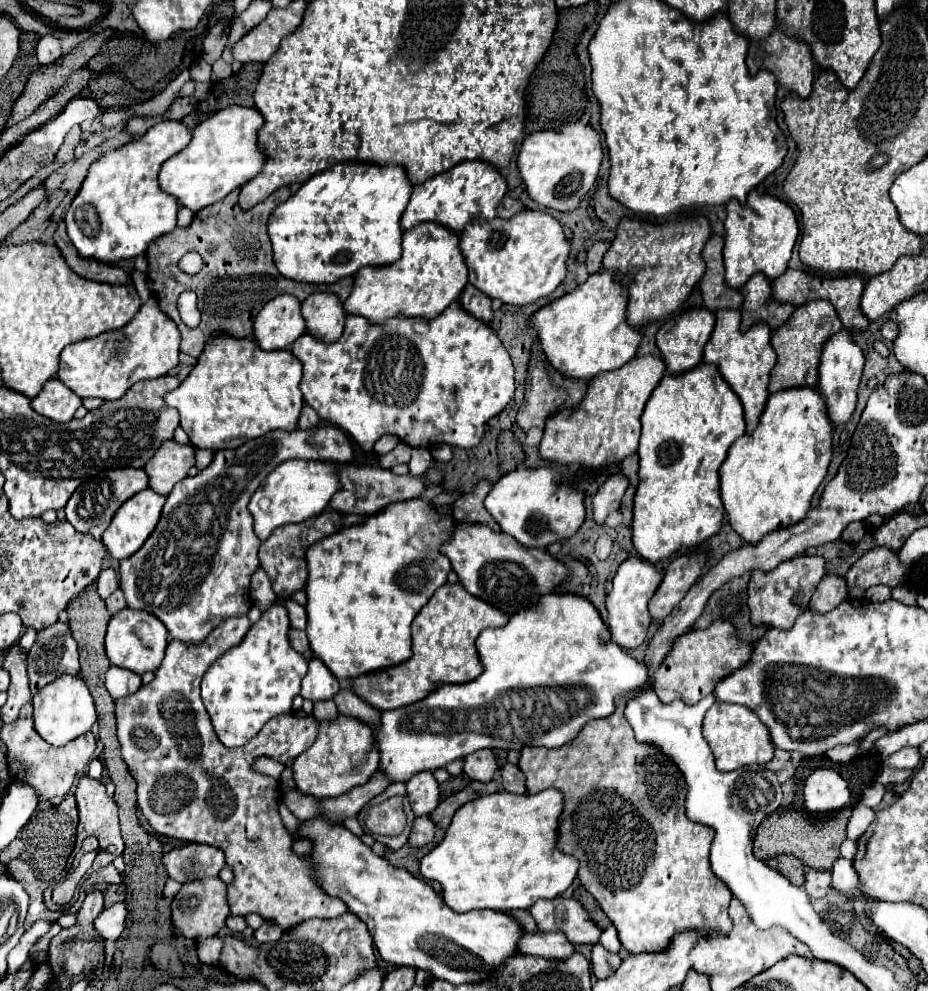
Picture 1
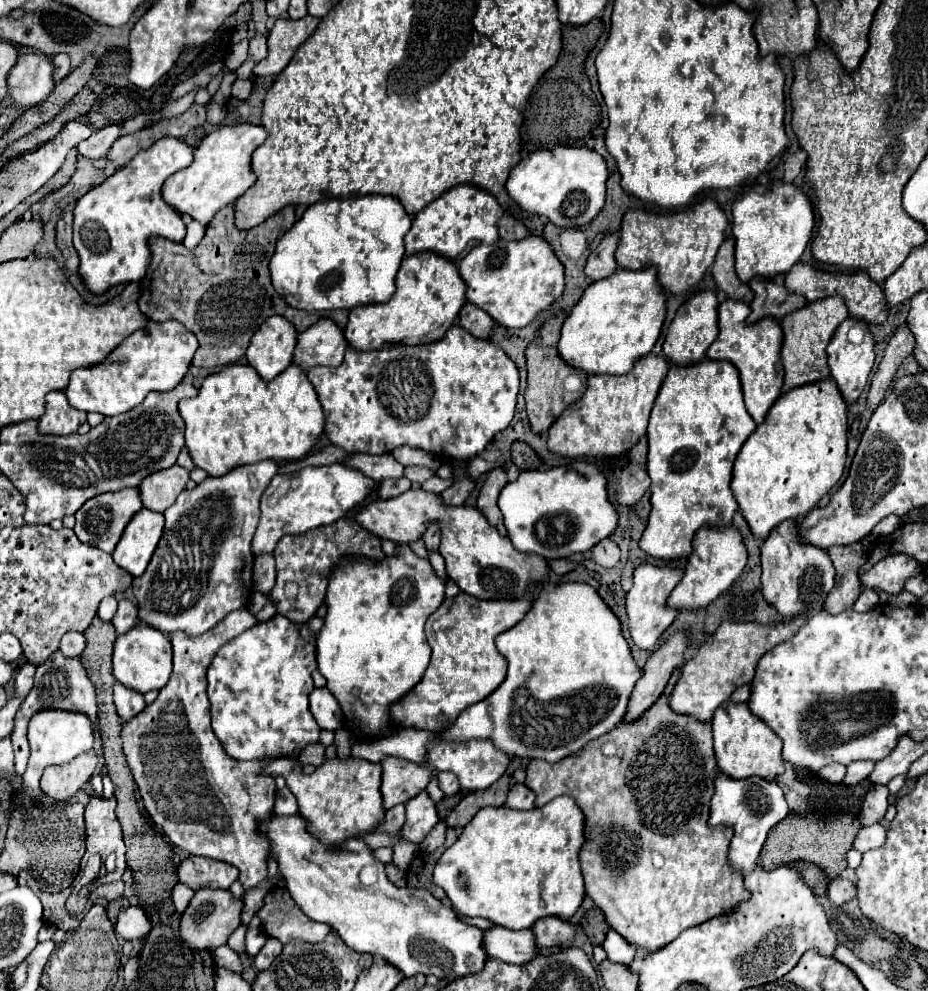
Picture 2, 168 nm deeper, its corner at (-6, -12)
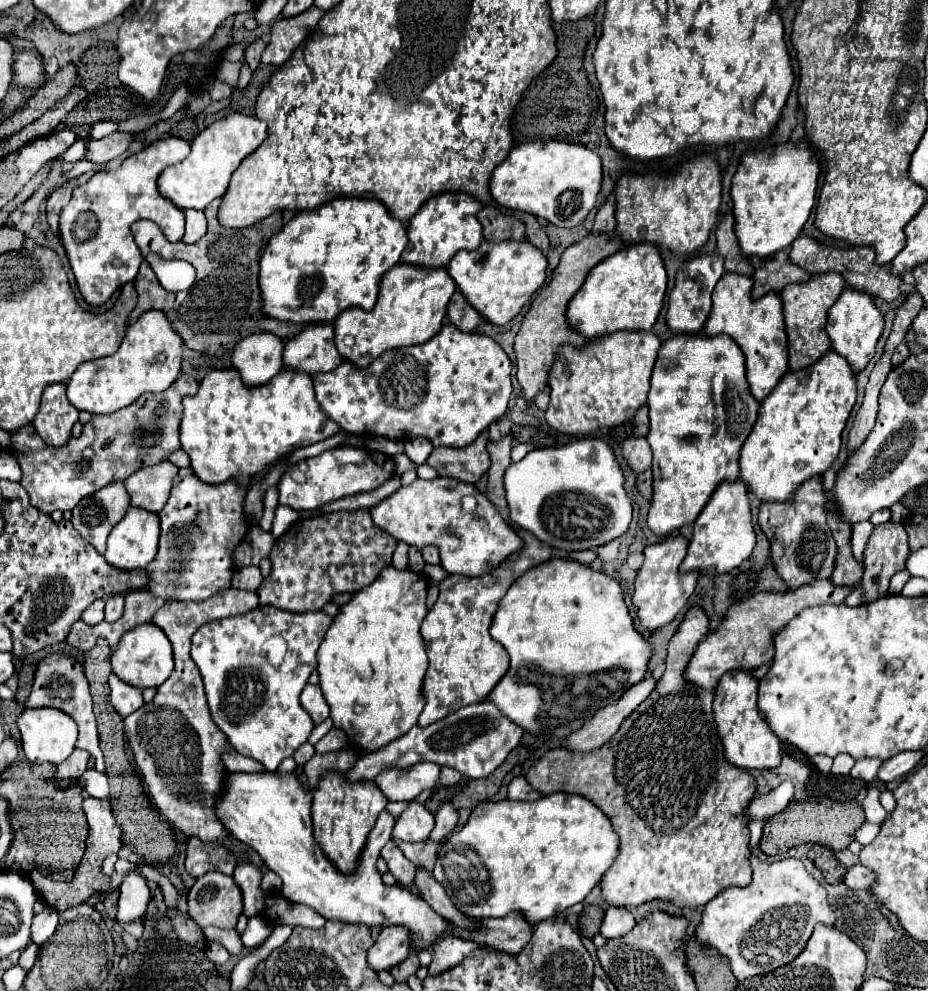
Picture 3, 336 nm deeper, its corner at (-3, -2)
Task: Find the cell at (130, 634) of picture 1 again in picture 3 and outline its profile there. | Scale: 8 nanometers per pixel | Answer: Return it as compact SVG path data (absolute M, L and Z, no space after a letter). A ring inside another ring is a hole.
M152 622L140 624L140 626L128 630L120 638L116 650L112 652L112 672L120 680L124 680L124 682L128 682L128 684L132 684L136 688L142 688L142 690L150 688L150 686L158 688L170 676L172 668L174 668L174 660L172 660L170 640L162 632L162 628L158 628Z

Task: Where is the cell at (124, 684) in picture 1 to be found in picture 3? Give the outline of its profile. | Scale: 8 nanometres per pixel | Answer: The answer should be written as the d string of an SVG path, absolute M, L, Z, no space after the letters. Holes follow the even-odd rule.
M110 674L110 698L112 698L112 706L116 708L118 714L122 714L122 718L132 714L144 704L142 690L122 682L116 674Z

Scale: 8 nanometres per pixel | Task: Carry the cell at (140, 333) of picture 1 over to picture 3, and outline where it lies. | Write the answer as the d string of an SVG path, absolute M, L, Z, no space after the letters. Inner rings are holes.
M160 310L144 312L128 326L126 336L116 354L82 362L68 382L68 400L78 410L90 414L112 414L122 406L132 404L144 392L164 392L180 374L182 336L172 328L172 322Z

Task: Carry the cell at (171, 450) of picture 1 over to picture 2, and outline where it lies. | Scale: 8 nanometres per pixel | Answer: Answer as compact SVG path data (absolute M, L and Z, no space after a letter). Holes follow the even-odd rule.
M177 464L167 470L149 474L139 484L143 506L153 512L165 512L177 500L177 496L185 490L187 480L189 480L189 472Z

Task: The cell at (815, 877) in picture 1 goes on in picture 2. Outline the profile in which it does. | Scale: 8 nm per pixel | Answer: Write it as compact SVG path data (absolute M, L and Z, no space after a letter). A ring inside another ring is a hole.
M837 878L837 880L833 880L833 882L829 884L827 896L829 896L831 904L841 906L843 902L849 902L849 900L853 900L853 898L857 896L857 886L855 886L855 882L851 882L851 880Z

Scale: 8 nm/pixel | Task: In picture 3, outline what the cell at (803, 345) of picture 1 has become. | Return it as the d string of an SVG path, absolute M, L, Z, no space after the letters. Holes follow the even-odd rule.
M826 272L820 276L812 276L808 284L792 284L792 288L784 288L780 292L782 306L784 306L784 320L786 320L786 334L788 334L788 350L790 350L790 364L788 370L796 372L802 368L808 368L816 362L816 358L810 354L814 348L818 348L818 360L828 354L830 340L826 334L826 314L832 308L832 304L838 300L842 290L846 288L846 282L836 272Z

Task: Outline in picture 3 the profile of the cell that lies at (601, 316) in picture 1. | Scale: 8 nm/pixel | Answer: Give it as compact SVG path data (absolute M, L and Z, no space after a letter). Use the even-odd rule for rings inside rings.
M654 244L626 246L620 252L608 256L604 264L598 264L590 274L584 288L570 300L566 320L586 340L608 336L620 330L646 332L654 326L666 292L666 270L660 258L660 250Z

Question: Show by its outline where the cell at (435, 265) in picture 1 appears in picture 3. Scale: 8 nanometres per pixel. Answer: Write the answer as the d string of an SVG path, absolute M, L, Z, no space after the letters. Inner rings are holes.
M398 262L384 274L378 302L370 312L348 308L334 320L336 348L342 358L356 362L356 366L368 366L388 348L428 342L444 326L446 306L454 292L456 282L446 268L420 268Z

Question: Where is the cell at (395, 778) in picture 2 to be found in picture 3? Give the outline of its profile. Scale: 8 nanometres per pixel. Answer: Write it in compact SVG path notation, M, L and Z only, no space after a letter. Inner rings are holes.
M418 762L412 768L390 768L380 772L374 782L388 800L414 800L424 788L438 784L440 766L432 762Z

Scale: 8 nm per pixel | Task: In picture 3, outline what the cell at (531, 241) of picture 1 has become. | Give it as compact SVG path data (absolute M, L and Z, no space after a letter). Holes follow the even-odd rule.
M484 240L476 250L460 250L448 264L448 272L466 300L492 324L510 322L532 294L542 288L546 280L546 254L528 240Z

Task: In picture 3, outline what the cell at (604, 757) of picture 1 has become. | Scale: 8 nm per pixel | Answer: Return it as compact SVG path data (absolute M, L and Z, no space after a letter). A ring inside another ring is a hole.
M690 608L682 620L682 624L678 626L676 634L672 636L670 644L668 644L668 658L666 658L666 672L662 674L662 678L658 680L654 692L622 722L620 730L614 734L614 738L596 748L596 750L590 750L590 752L576 752L576 750L568 750L564 746L560 748L552 748L548 750L528 772L526 772L526 780L532 784L534 790L538 790L542 796L544 794L552 794L552 792L568 792L568 794L580 794L584 798L588 798L592 804L596 804L606 816L608 820L612 822L614 826L614 832L620 836L620 848L618 848L618 856L616 860L612 862L612 866L604 872L602 880L600 880L600 888L602 888L602 896L604 900L614 906L614 908L638 908L640 904L646 904L646 902L652 902L652 900L666 900L678 908L696 908L696 906L704 906L708 900L712 900L720 890L724 890L726 886L730 884L744 884L748 886L752 882L752 870L750 870L750 864L746 860L746 854L748 854L748 840L750 840L750 832L748 832L748 826L744 824L744 816L742 816L742 810L744 810L744 804L754 796L756 792L756 782L752 778L750 772L742 770L742 768L736 768L732 764L726 762L724 754L722 754L722 744L720 744L720 738L716 734L716 724L714 724L714 714L712 714L712 700L714 700L714 694L712 692L704 692L700 688L694 688L692 684L688 684L682 676L688 660L692 658L692 652L696 648L696 644L708 634L708 618L706 614L702 612L702 608Z

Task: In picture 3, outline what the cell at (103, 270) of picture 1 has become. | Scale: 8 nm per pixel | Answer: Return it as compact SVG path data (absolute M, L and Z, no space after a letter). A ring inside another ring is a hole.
M86 172L74 180L68 180L66 184L62 184L50 198L48 198L48 206L46 206L46 212L48 212L48 224L50 224L50 230L56 232L56 236L60 236L60 212L62 208L68 204L70 196L72 196L72 190L80 184L84 184L94 172Z

